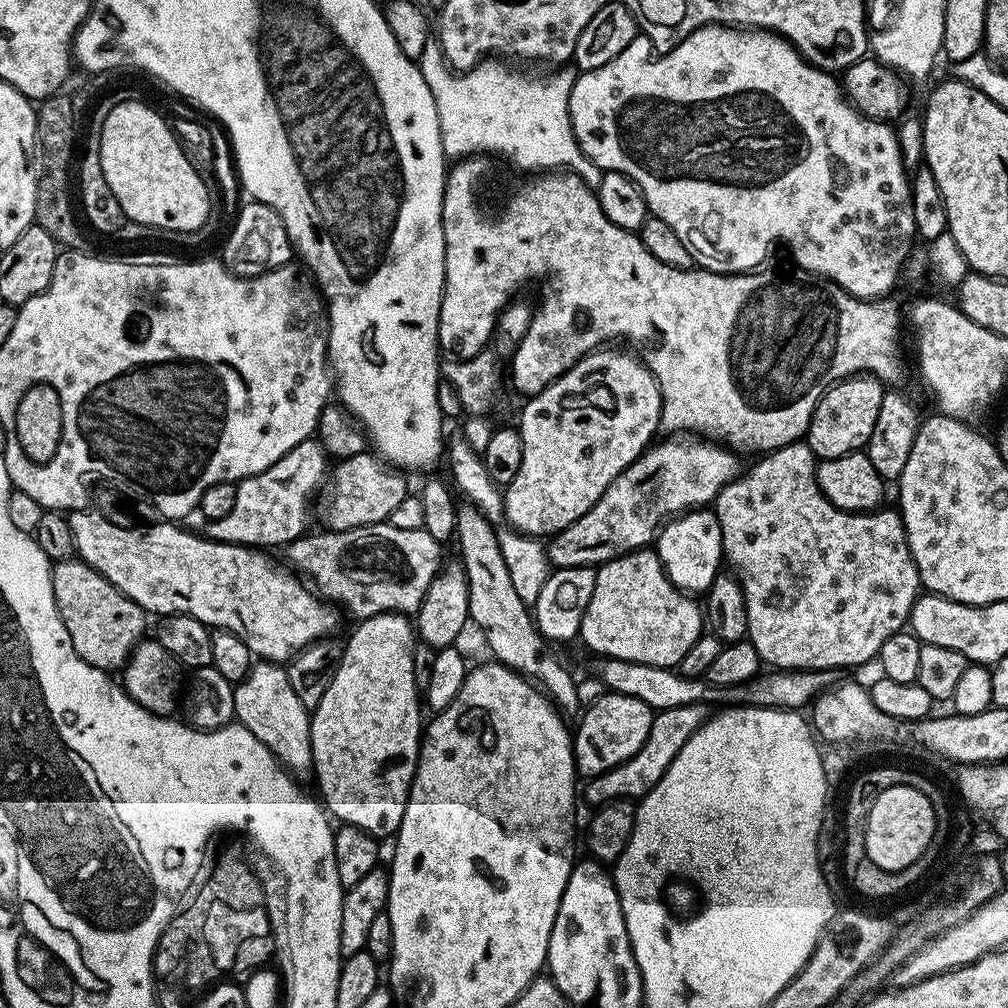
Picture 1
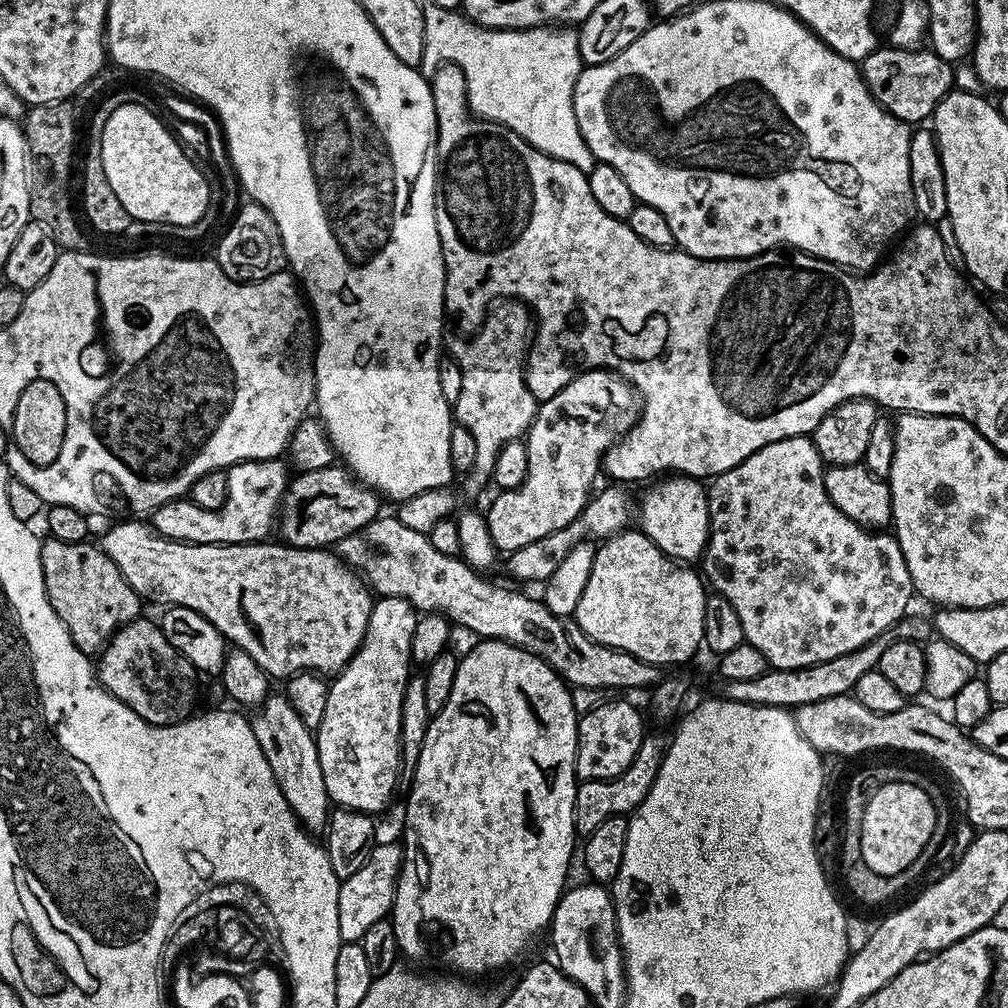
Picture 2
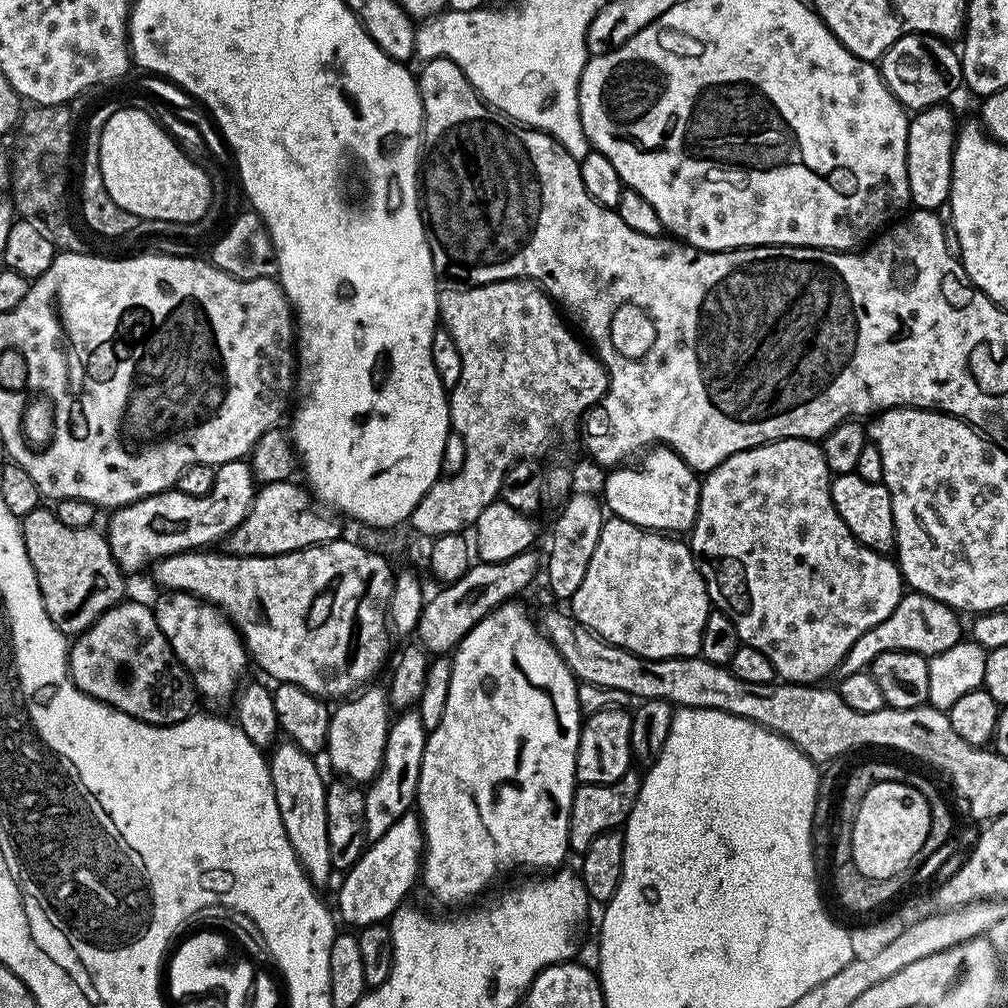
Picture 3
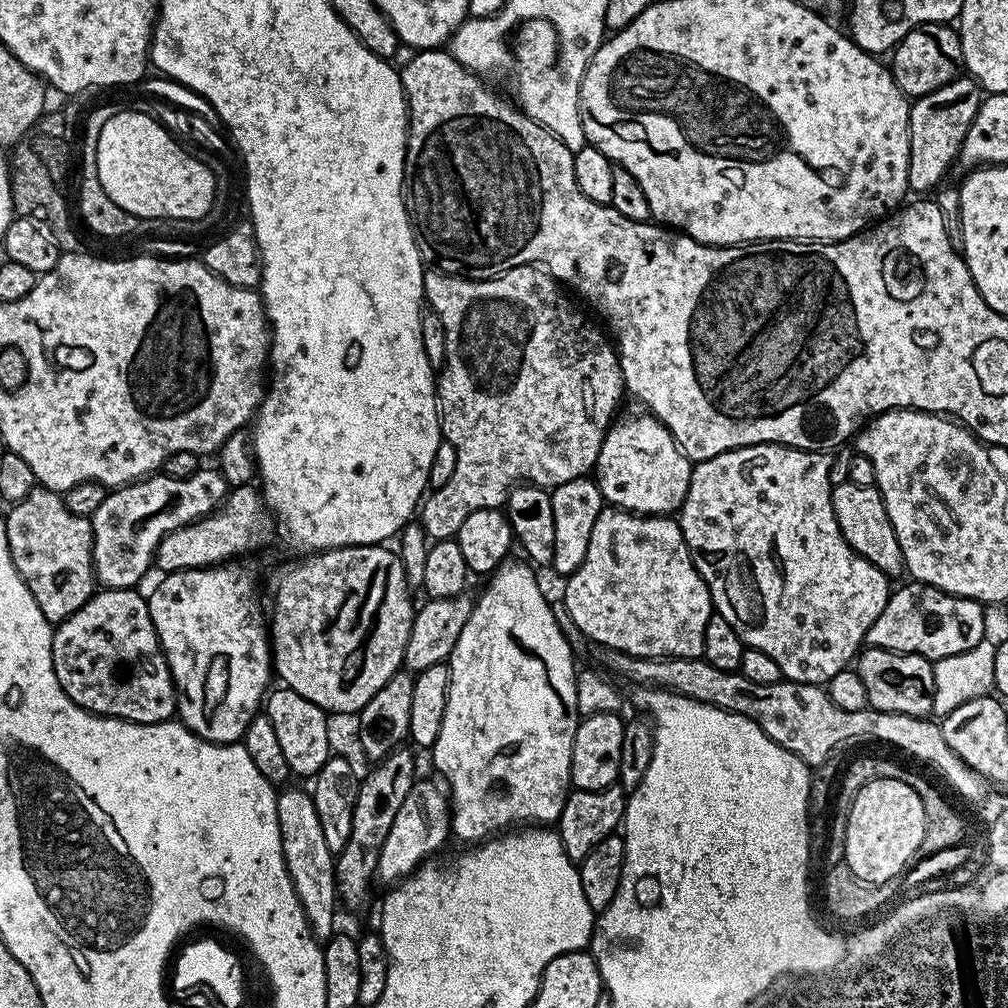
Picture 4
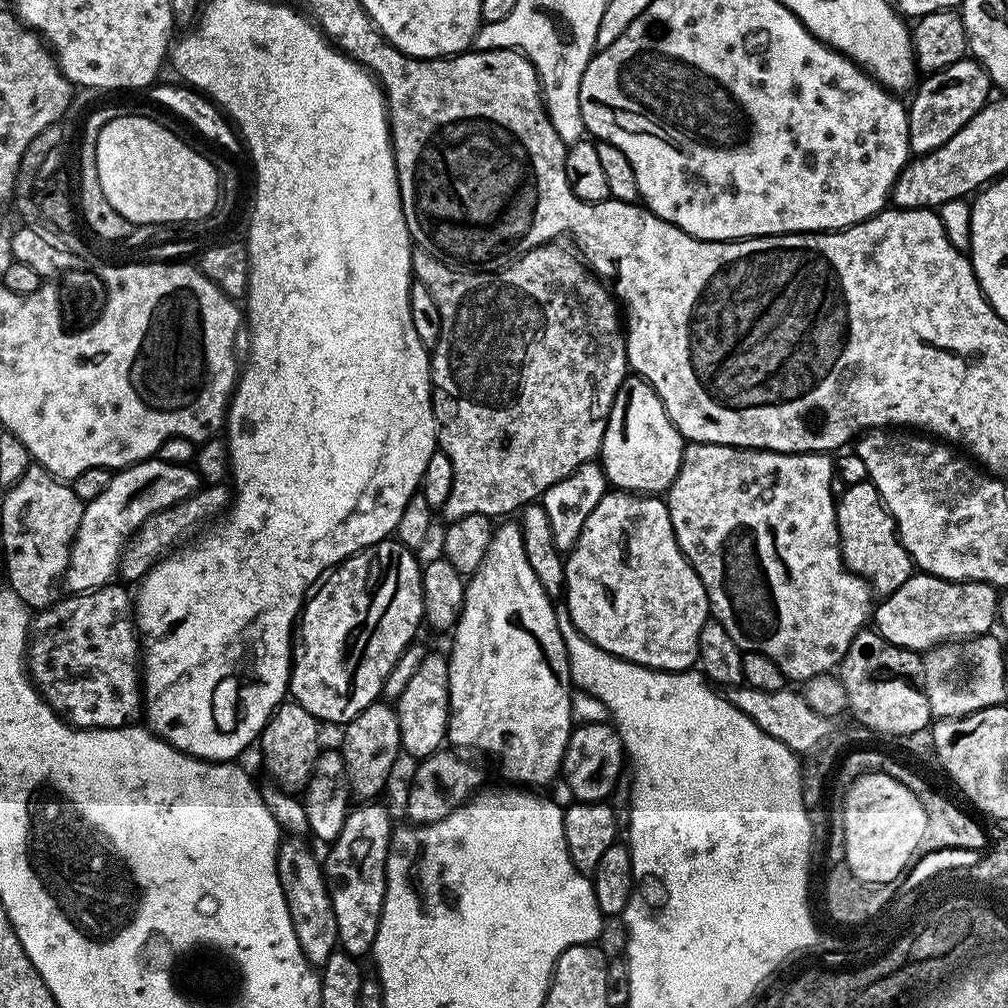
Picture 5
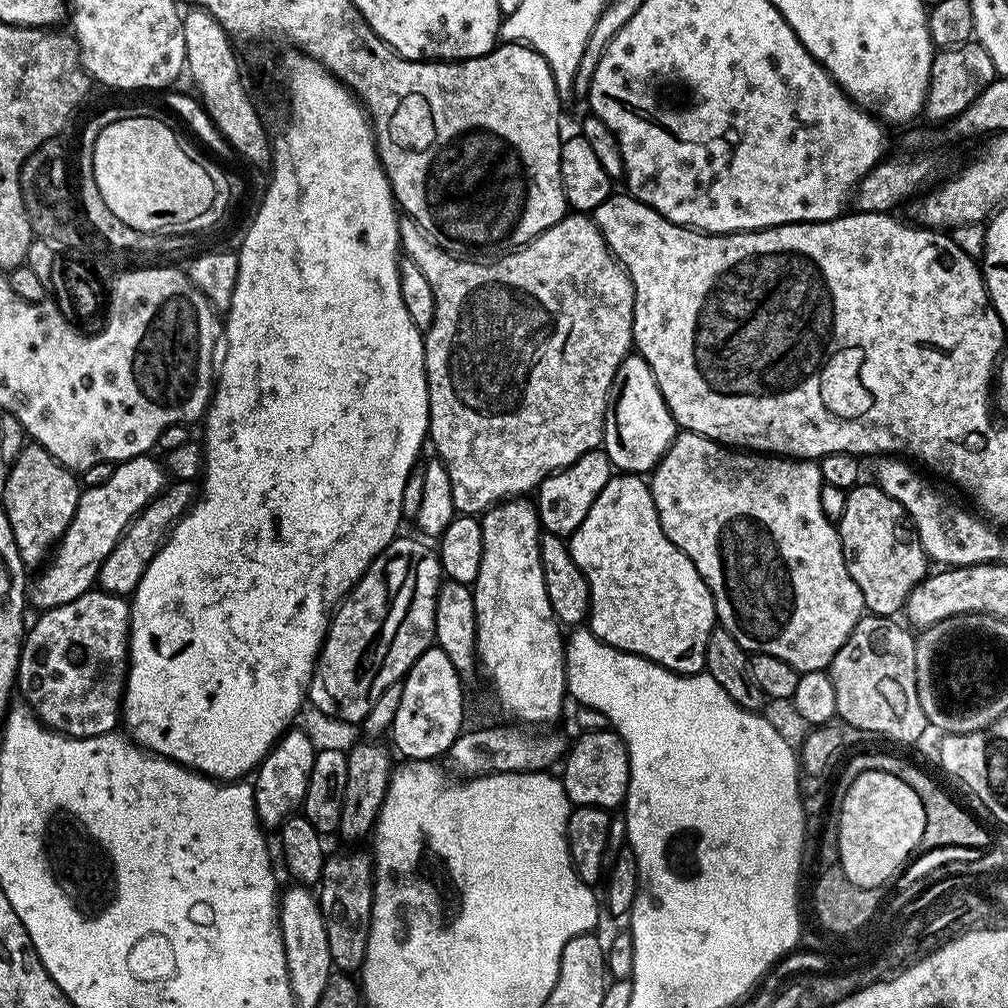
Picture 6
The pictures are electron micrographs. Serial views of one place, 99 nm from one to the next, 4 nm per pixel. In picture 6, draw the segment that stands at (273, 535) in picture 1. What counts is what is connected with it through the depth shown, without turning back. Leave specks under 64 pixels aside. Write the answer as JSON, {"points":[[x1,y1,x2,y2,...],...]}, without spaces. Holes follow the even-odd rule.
{"points":[[145,454,117,463,112,476,102,486,84,488,78,510,56,545,50,559,39,569,40,577,30,584,30,604,36,610,74,602,97,583,102,562,112,553,128,523,166,487,166,469,155,455]]}

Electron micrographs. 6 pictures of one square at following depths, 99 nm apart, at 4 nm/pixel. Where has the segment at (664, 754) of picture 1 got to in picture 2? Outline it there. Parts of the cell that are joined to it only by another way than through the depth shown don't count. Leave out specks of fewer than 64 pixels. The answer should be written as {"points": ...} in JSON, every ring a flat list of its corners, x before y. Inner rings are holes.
{"points":[[645,735,638,754,634,754,634,762,609,780,581,780,576,785,574,794,574,826,577,837,583,838,594,834,606,818,615,816,628,816,639,808,641,802,650,794,654,782,658,778,660,764,664,760,664,753,667,752,669,741,663,740,660,736]]}

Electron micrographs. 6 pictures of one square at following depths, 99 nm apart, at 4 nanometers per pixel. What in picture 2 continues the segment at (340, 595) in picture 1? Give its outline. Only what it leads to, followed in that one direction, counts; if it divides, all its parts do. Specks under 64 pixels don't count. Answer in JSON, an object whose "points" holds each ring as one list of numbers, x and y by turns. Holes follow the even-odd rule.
{"points":[[399,515,377,516,362,530,342,538,339,544,335,545,334,551,348,567,353,568,363,577,369,589,377,597,402,598,421,613,439,612,447,616,453,625,460,627,461,624,462,627,469,628,476,638,505,640,508,644,516,644,522,650,545,660,560,675,561,680,572,688,590,687,601,690,645,688,648,690,660,683,662,679,661,669,657,665,647,664,642,658,634,658,634,654,629,652,594,642,576,625,575,619,554,614,544,605,543,599,536,597,535,600,524,592,511,592,508,588,499,588,498,585,483,580,480,577,483,575,459,555,447,556,442,554,442,550,434,550,427,535,418,530,410,530,410,526,402,526]]}

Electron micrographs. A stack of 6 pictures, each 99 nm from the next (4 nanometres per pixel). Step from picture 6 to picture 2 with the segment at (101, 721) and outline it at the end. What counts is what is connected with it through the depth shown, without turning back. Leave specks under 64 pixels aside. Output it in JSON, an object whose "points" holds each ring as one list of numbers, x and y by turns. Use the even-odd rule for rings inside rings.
{"points":[[137,618,121,624,95,661,96,678,111,696,118,698,138,718,151,724,180,724,193,715,196,704,198,669,182,653,174,650,155,619]]}

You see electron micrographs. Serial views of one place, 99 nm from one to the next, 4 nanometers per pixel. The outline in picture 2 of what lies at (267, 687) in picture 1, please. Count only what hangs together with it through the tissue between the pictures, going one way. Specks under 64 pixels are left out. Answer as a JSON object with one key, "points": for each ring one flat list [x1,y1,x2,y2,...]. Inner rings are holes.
{"points":[[269,694,263,704,255,709,251,722,254,738,258,738,258,746,262,746,262,754,266,754,266,762,270,762,270,770,290,810,309,833,316,834,319,828,321,831,328,823,330,801,326,782,322,778,322,762,318,762,313,729,298,718,294,706,290,706,284,694]]}

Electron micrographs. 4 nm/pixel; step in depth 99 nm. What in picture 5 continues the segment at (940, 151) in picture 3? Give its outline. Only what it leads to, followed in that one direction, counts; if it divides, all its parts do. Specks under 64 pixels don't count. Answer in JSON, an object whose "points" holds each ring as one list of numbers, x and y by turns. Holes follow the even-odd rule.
{"points":[[965,58,937,72,927,73,911,93,912,104,910,100,907,105,909,149,923,154,938,150,942,142,950,142,950,138,954,138,954,134,958,134,958,130,962,130,962,126,966,126,966,122,970,122,970,118,988,103,988,91,993,88,988,72,975,58]]}

